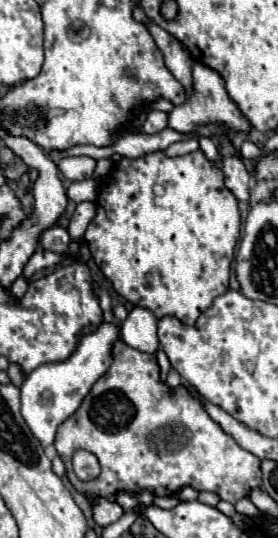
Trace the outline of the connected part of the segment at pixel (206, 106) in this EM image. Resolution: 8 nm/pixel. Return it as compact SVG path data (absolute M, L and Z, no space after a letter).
M195 63L195 67L193 67L193 87L195 87L193 95L183 105L177 105L169 113L169 127L171 129L175 129L179 133L191 133L197 127L201 127L205 123L211 123L211 121L221 121L221 123L237 129L237 131L249 131L251 129L249 121L241 115L237 105L229 99L229 95L225 91L225 81L219 77L217 71L209 69L203 63Z

